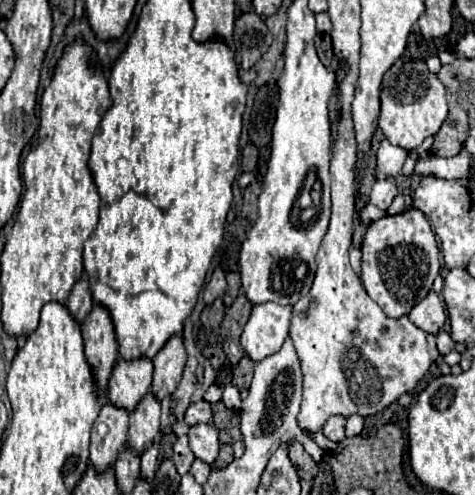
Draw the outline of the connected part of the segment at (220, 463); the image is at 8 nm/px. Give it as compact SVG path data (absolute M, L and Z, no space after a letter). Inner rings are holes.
M221 445L221 451L219 451L219 457L217 457L217 461L215 461L215 467L227 467L229 463L233 461L233 449L231 449L231 445Z

